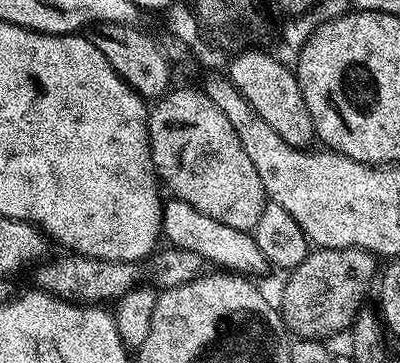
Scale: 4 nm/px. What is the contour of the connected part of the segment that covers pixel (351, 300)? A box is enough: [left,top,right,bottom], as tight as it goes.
[280,248,380,340]

